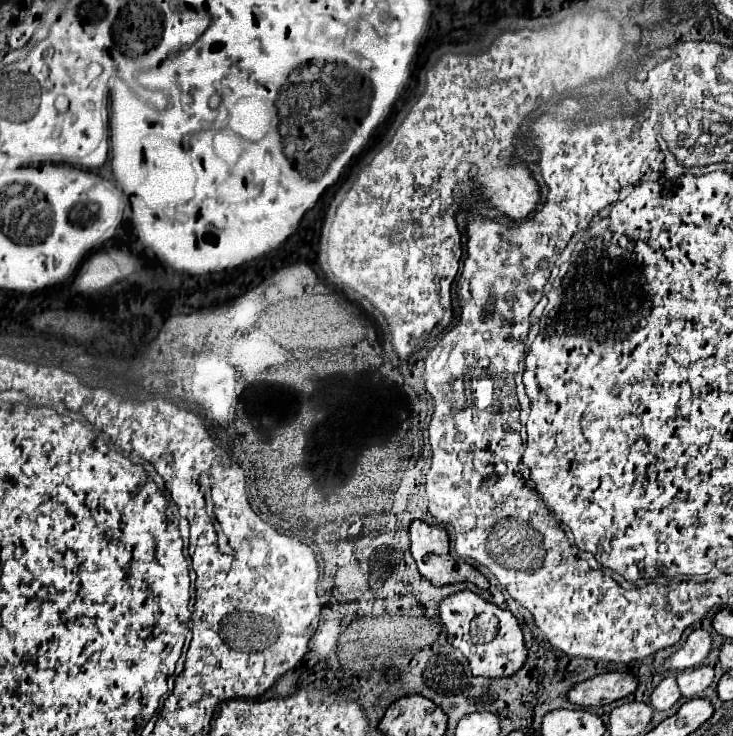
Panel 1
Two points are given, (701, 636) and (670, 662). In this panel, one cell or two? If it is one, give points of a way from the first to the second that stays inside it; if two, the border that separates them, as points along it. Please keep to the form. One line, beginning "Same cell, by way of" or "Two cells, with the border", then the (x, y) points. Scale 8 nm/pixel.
Same cell, by way of (688, 651)

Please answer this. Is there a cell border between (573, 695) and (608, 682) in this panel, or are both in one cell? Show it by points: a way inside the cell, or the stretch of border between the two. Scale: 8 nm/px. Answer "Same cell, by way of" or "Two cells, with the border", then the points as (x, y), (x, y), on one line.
Same cell, by way of (579, 690)

